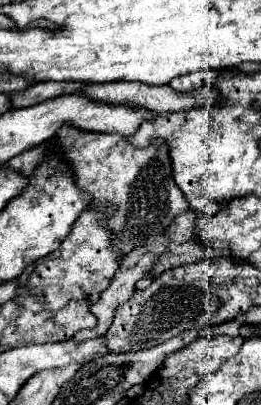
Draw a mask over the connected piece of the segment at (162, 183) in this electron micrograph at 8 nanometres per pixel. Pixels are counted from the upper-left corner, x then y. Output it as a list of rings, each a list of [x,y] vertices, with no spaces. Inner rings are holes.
[[[63,124],[55,138],[61,142],[65,158],[75,166],[77,184],[91,194],[91,206],[107,202],[117,206],[117,214],[109,222],[115,234],[115,250],[129,254],[135,244],[157,230],[165,230],[177,214],[189,210],[183,192],[173,180],[169,148],[163,140],[151,140],[147,148],[135,148],[123,134],[87,132],[71,124]]]

